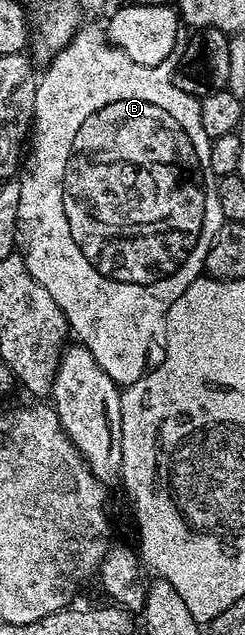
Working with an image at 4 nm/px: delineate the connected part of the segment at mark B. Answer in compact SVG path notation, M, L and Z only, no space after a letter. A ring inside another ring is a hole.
M82 27L73 35L72 43L76 44L101 44L94 52L73 52L74 50L65 50L56 58L48 61L44 65L45 73L40 73L37 81L37 89L35 90L35 106L33 114L33 123L31 127L31 144L33 149L28 149L27 155L23 160L23 171L20 173L19 179L21 189L19 190L19 206L17 207L17 248L19 255L24 258L25 265L29 273L36 278L39 286L43 286L43 290L47 290L47 294L51 294L51 298L55 298L55 302L59 306L59 310L65 314L65 320L69 323L69 331L87 350L91 350L91 354L95 358L95 362L99 362L99 366L103 366L103 370L107 370L107 374L119 386L128 386L134 384L139 378L143 378L146 372L150 371L151 366L161 363L165 356L165 319L171 310L171 306L175 302L175 298L179 298L179 294L183 294L183 290L187 290L187 286L191 286L191 282L195 282L206 271L205 259L207 258L208 247L211 246L212 239L216 236L222 223L226 221L224 214L219 210L219 194L217 193L218 177L214 176L211 170L211 150L209 149L210 138L207 130L203 130L203 122L199 122L199 106L200 99L191 94L187 94L183 90L179 90L171 79L168 71L162 70L160 67L148 68L141 64L137 64L131 60L122 48L113 47L112 44L106 42L106 33L99 27L88 28Z

